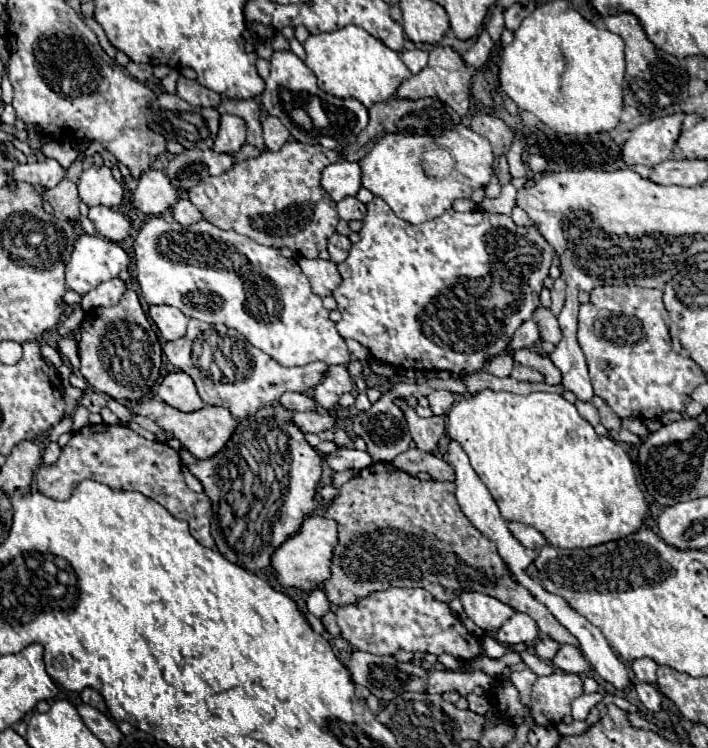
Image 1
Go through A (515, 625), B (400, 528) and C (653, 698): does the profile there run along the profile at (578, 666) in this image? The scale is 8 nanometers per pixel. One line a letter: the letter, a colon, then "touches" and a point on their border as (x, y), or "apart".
A: apart
B: touches (569, 644)
C: apart

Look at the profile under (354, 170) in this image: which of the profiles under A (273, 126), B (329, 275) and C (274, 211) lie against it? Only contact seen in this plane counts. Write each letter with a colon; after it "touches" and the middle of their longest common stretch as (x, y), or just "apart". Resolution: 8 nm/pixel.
A: apart
B: apart
C: touches (321, 177)

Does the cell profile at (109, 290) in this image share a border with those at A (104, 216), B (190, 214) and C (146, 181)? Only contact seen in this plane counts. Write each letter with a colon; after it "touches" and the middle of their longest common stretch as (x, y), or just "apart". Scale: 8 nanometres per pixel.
A: apart
B: apart
C: apart

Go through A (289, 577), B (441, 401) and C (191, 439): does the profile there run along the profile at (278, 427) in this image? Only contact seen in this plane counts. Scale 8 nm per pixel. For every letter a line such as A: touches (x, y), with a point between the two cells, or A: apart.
A: touches (286, 540)
B: apart
C: touches (216, 452)

